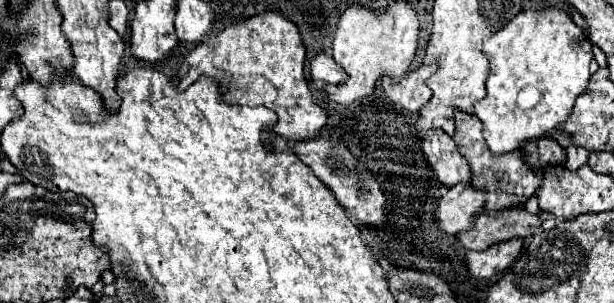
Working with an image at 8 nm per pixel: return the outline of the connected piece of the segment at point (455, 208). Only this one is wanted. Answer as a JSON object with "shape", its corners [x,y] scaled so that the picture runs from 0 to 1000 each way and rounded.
{"shape":[[[746,607],[723,634],[704,719],[717,766],[746,772],[769,752],[769,726],[782,700],[782,673],[788,673],[788,647],[782,647],[782,634],[769,634],[765,607]]]}

